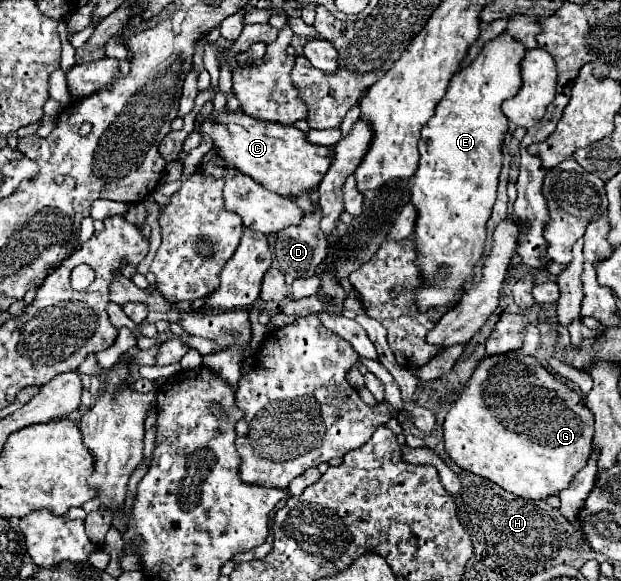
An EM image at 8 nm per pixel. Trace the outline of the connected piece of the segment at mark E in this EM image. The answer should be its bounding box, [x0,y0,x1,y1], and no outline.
[412,35,526,311]

